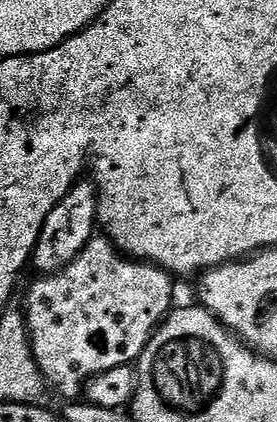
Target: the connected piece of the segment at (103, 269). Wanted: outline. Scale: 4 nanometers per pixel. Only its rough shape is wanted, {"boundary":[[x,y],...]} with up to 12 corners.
{"boundary":[[95,235],[24,299],[66,398],[133,365],[172,311],[163,268]]}

